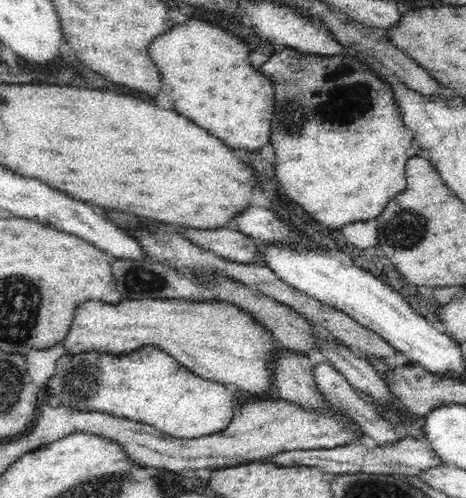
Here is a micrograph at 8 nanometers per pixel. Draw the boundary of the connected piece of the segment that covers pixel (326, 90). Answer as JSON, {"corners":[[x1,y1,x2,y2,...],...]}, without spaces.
{"corners":[[285,48,275,51,259,68,271,78,275,91,271,144,276,147,273,167,282,195,288,195,288,201,302,205,306,213,329,228,378,217,386,203,406,189,404,165,415,134,398,116,392,88,373,75,365,60,348,54,317,56]]}

